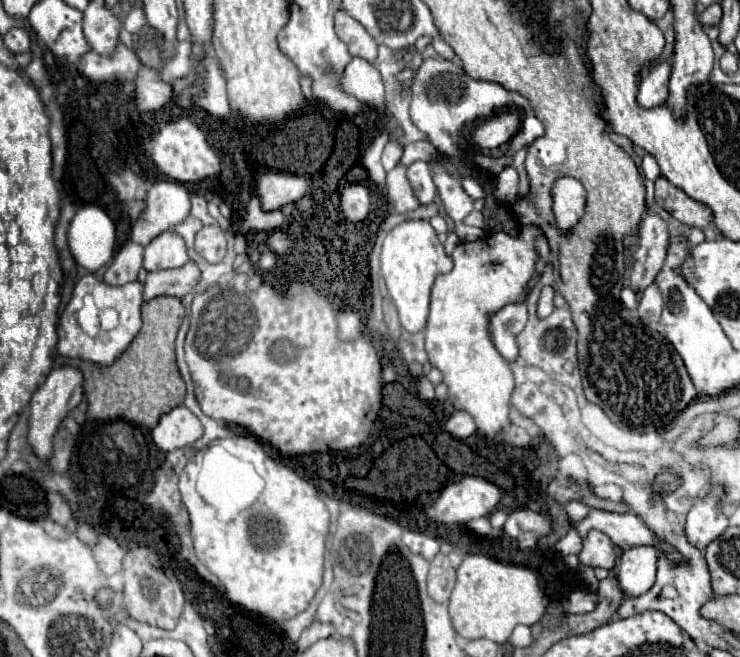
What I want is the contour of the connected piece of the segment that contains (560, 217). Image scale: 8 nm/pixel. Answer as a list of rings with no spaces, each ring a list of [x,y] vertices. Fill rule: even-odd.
[[[558,177],[552,185],[552,209],[560,233],[568,235],[570,229],[582,219],[586,207],[586,189],[574,177]]]

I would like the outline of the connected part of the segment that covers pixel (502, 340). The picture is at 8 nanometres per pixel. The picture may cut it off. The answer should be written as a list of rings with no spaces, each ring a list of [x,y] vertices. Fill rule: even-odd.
[[[512,303],[508,307],[502,307],[490,323],[492,339],[496,349],[506,361],[514,361],[518,357],[518,345],[516,345],[516,335],[524,329],[528,321],[528,311],[526,303]]]

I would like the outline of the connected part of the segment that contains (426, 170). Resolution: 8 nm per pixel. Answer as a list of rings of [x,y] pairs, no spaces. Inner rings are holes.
[[[414,161],[408,167],[406,179],[410,183],[410,187],[414,189],[414,195],[418,197],[418,201],[422,205],[430,205],[434,201],[436,195],[436,187],[432,181],[432,173],[430,173],[430,165],[426,161]]]

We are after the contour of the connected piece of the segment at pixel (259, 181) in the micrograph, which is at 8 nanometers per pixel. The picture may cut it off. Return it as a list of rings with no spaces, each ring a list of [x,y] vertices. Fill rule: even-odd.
[[[258,171],[256,173],[256,191],[264,211],[280,209],[286,203],[296,203],[312,189],[312,181],[308,177],[292,175],[286,171]]]

